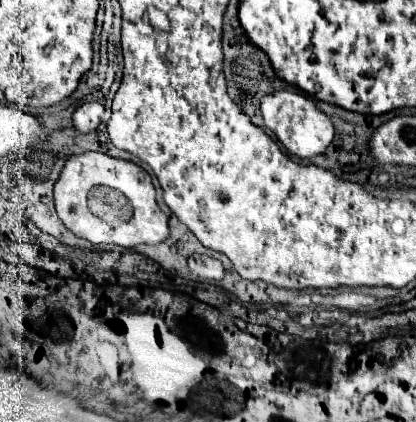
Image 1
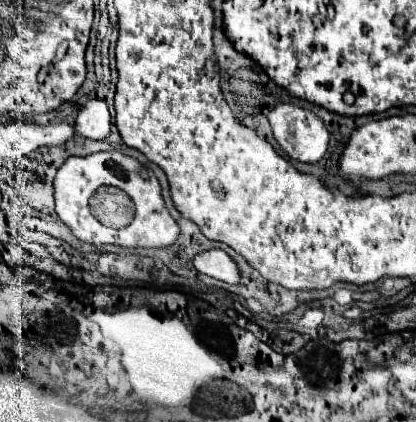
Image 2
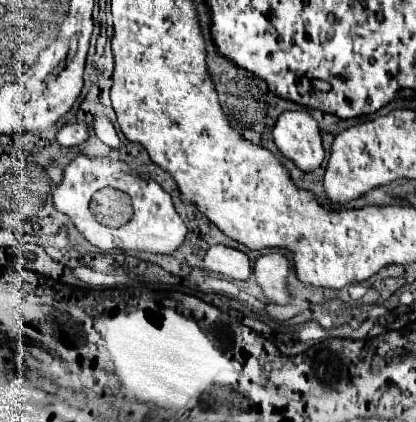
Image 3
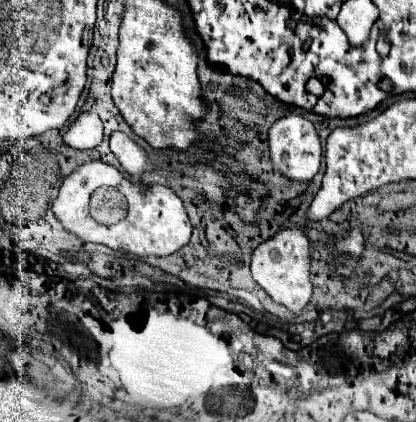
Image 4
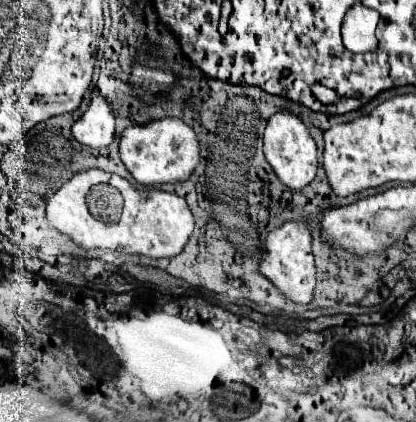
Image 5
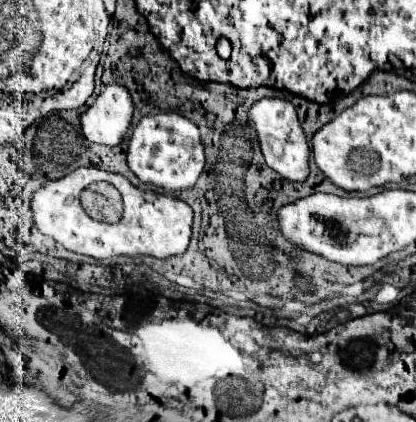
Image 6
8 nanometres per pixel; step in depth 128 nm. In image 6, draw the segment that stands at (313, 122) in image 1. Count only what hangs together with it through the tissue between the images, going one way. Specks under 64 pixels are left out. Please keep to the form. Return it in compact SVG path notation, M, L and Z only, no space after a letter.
M262 98L248 108L248 124L254 126L266 164L290 182L302 182L308 176L308 142L296 116L296 108L286 98Z

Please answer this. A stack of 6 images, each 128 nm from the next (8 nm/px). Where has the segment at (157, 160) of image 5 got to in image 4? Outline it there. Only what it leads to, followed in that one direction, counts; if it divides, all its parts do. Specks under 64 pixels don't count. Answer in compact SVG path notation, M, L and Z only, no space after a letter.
M114 132L110 136L110 150L128 174L144 174L156 168L156 164L150 162L146 150L130 140L124 132Z

